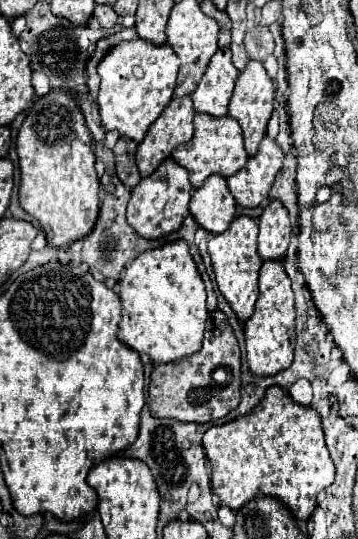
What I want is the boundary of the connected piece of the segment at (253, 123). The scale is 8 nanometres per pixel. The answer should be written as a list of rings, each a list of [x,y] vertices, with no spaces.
[[[249,61],[245,71],[239,75],[231,103],[229,103],[229,115],[239,121],[241,129],[243,129],[243,137],[245,137],[245,149],[247,155],[253,157],[261,139],[267,133],[267,123],[271,119],[273,113],[273,101],[275,101],[275,83],[267,77],[267,71],[263,67],[263,63],[259,61]]]

